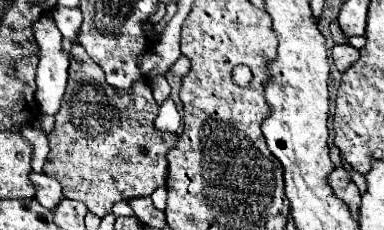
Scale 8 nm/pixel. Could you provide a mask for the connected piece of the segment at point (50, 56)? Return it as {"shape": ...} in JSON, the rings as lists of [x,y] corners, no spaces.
{"shape":[[[45,16],[43,20],[39,20],[35,24],[35,38],[39,40],[39,66],[37,66],[37,92],[35,92],[35,100],[41,108],[43,114],[51,114],[55,116],[61,108],[61,100],[63,94],[67,90],[67,80],[69,80],[69,58],[63,54],[61,48],[61,32],[55,28],[55,20],[51,20],[51,16]]]}

